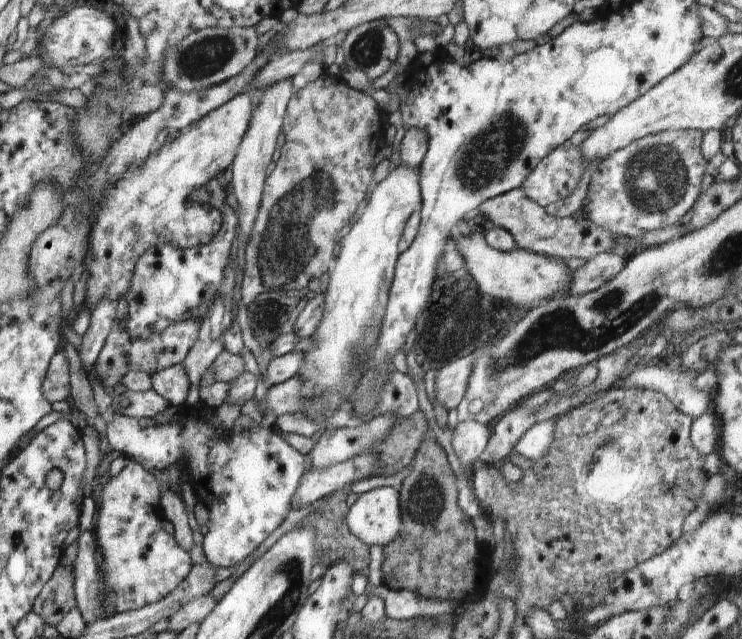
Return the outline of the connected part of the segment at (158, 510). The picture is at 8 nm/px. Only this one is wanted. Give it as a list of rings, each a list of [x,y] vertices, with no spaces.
[[[132,458],[117,476],[112,477],[104,485],[94,530],[98,552],[103,556],[99,560],[99,568],[104,572],[104,582],[110,590],[104,599],[103,612],[105,607],[109,606],[114,608],[116,614],[154,604],[170,594],[188,576],[192,568],[189,552],[178,546],[175,535],[169,535],[162,528],[163,508],[160,504],[160,487],[157,478]]]

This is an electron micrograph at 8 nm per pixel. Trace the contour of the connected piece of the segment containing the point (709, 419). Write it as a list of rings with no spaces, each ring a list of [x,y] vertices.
[[[712,411],[693,418],[689,437],[693,447],[703,457],[718,448],[718,444],[720,444],[720,426]]]

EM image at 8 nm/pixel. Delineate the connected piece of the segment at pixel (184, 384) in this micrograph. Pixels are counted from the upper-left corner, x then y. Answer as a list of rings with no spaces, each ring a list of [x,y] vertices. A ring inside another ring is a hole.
[[[179,362],[150,375],[151,389],[172,405],[184,405],[193,397],[189,390],[189,378],[183,366],[184,363]]]

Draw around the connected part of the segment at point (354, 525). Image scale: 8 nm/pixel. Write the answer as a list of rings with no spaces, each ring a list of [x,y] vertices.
[[[398,487],[362,493],[346,516],[350,532],[364,544],[389,545],[403,528]]]

